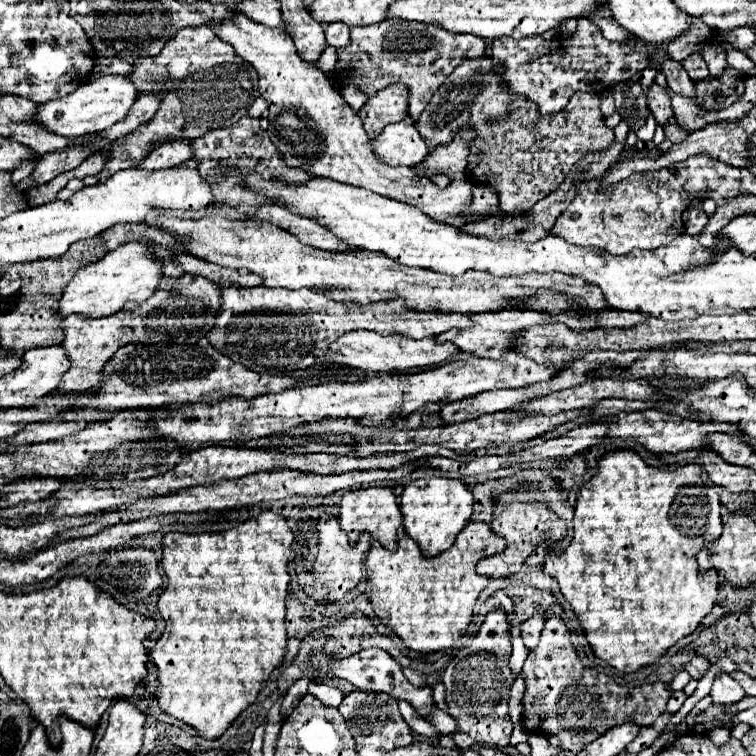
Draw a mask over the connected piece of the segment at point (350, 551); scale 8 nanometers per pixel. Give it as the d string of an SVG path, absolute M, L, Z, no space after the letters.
M323 514L323 518L317 522L317 530L319 530L319 554L317 560L313 562L313 600L321 600L321 602L339 602L345 598L347 592L351 592L365 570L365 560L367 560L367 552L371 548L371 536L363 534L361 540L351 546L347 534L339 528L339 520L331 514Z

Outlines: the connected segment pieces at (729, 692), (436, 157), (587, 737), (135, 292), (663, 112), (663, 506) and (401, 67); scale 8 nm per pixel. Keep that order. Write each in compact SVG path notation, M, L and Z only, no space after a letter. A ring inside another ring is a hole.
M721 674L711 688L711 698L715 704L723 704L723 706L731 706L737 704L739 700L743 700L747 694L743 692L743 688L729 676L729 674Z
M461 130L449 146L437 146L433 154L417 166L419 176L431 178L435 172L441 172L449 178L465 178L465 168L467 168L467 156L469 156L469 142L475 138L473 130Z
M559 616L545 622L539 646L529 652L521 676L525 680L525 694L521 700L521 720L525 730L531 734L557 736L559 746L575 754L617 724L633 722L637 726L651 726L657 716L665 712L671 696L669 688L661 682L643 688L621 688L609 676L599 674L593 668L585 668L579 662L569 640L569 630Z
M131 240L111 250L103 260L81 268L71 284L65 288L61 298L59 316L65 318L69 314L79 314L83 318L105 318L123 308L125 302L135 300L143 302L157 290L159 280L163 278L163 266L159 258L153 254L153 248L145 240Z
M655 84L655 86L649 90L649 110L651 110L651 114L655 116L657 124L661 124L661 126L673 116L671 100L669 100L669 94L667 94L665 88L661 88L661 86Z
M617 450L617 452L611 452L603 458L599 458L599 468L597 468L597 474L583 484L583 488L579 490L579 496L577 496L577 504L575 504L575 516L573 516L573 530L575 530L575 536L569 544L569 548L563 552L563 554L553 554L549 552L545 556L545 568L543 572L553 576L557 582L559 582L559 588L561 588L561 594L565 596L565 600L569 602L569 608L575 612L577 620L579 620L579 626L581 626L581 632L585 634L593 654L601 660L605 660L607 664L611 664L613 668L617 668L619 672L637 672L639 668L643 666L651 666L655 664L671 646L675 646L681 638L689 636L691 632L697 630L697 626L701 624L701 620L711 612L711 608L715 606L715 598L717 598L717 590L719 590L719 578L715 574L715 570L707 572L707 574L699 574L699 568L697 568L697 554L705 548L711 548L717 538L721 536L721 504L719 504L719 496L717 492L711 488L711 486L703 486L703 480L701 480L701 466L695 466L695 464L687 464L687 466L681 466L673 472L667 472L667 470L657 470L657 468L651 468L647 466L633 450Z
M383 20L365 28L351 28L351 44L337 48L337 68L341 84L357 84L361 92L373 96L393 82L401 82L409 88L409 114L413 120L419 118L433 92L463 60L485 56L485 42L471 34L453 34L433 24L407 22L407 20Z

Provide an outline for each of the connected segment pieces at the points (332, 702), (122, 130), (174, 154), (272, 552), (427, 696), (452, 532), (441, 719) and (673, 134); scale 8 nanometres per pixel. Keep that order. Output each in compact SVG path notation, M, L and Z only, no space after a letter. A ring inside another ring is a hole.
M309 682L307 692L317 696L325 706L337 708L343 700L343 694L341 694L339 688L333 688L323 683Z
M153 94L139 96L135 100L135 104L131 106L131 110L127 112L127 116L123 120L119 120L115 126L103 130L101 136L105 136L105 140L119 140L119 138L131 134L139 124L151 120L151 116L153 116L153 112L157 112L157 108L159 108L159 96L157 96L157 100Z
M175 140L175 142L167 142L159 148L155 148L143 162L139 168L143 170L159 170L159 168L173 168L179 166L183 162L187 162L189 158L193 158L193 150L189 148L189 140Z
M261 512L257 518L247 520L239 524L233 530L221 532L221 534L181 534L181 532L171 532L163 538L163 570L167 574L167 588L161 592L161 616L165 620L165 632L157 640L155 650L151 652L153 664L159 670L159 692L157 692L157 702L161 712L193 726L197 734L205 740L215 740L225 734L225 730L235 722L235 718L255 702L259 696L263 684L269 680L271 672L283 664L283 658L287 654L287 630L285 630L285 598L289 594L289 570L287 564L295 560L295 538L287 526L287 522L275 514L275 512Z
M369 648L369 650L361 650L351 658L345 660L337 660L337 658L327 658L327 656L311 656L311 664L317 666L317 672L327 672L333 674L337 678L345 678L347 682L351 682L353 686L357 686L359 690L369 690L369 692L385 692L397 700L405 700L407 704L411 704L421 718L429 718L429 712L433 712L433 692L431 688L417 688L411 686L403 672L401 666L397 664L397 660L393 660L385 650L377 650L377 648Z
M425 478L409 484L399 496L399 508L403 514L405 532L419 544L425 558L433 558L449 550L457 534L469 524L473 510L473 494L461 480L449 478Z
M435 708L435 712L433 712L433 716L429 718L429 722L445 736L451 736L453 732L457 732L457 722L447 714L447 712L443 712L443 710L439 710L439 708Z
M665 124L663 128L665 128L665 136L667 136L673 144L679 144L679 142L685 140L685 136L687 136L687 132L681 130L677 124Z

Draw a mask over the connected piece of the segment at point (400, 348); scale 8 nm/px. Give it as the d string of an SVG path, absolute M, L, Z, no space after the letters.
M357 330L357 332L349 332L345 336L341 336L339 340L335 340L329 350L325 360L331 362L343 362L345 366L351 368L359 368L365 372L373 372L373 374L387 374L391 370L411 370L411 368L431 368L431 366L439 366L443 362L447 362L447 358L455 356L457 352L461 352L459 348L455 348L455 344L451 342L443 342L439 344L433 336L423 338L423 340L411 340L405 336L381 336L375 332L367 332L367 330Z

